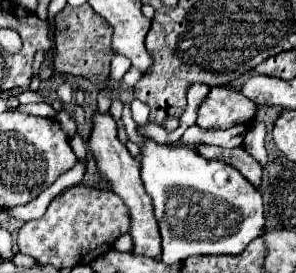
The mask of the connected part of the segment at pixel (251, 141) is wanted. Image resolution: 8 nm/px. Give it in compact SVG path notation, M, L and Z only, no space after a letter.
M254 120L250 132L248 132L246 138L244 138L244 148L246 148L262 166L266 166L266 162L268 162L268 154L266 154L266 148L264 148L264 136L266 136L266 122Z

